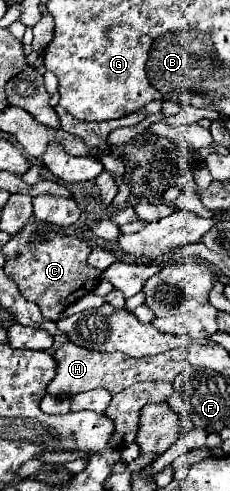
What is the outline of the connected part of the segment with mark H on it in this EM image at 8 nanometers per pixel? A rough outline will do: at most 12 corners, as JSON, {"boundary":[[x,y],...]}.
{"boundary":[[67,341],[55,351],[51,395],[137,381],[171,381],[187,361],[175,351],[133,359]]}

